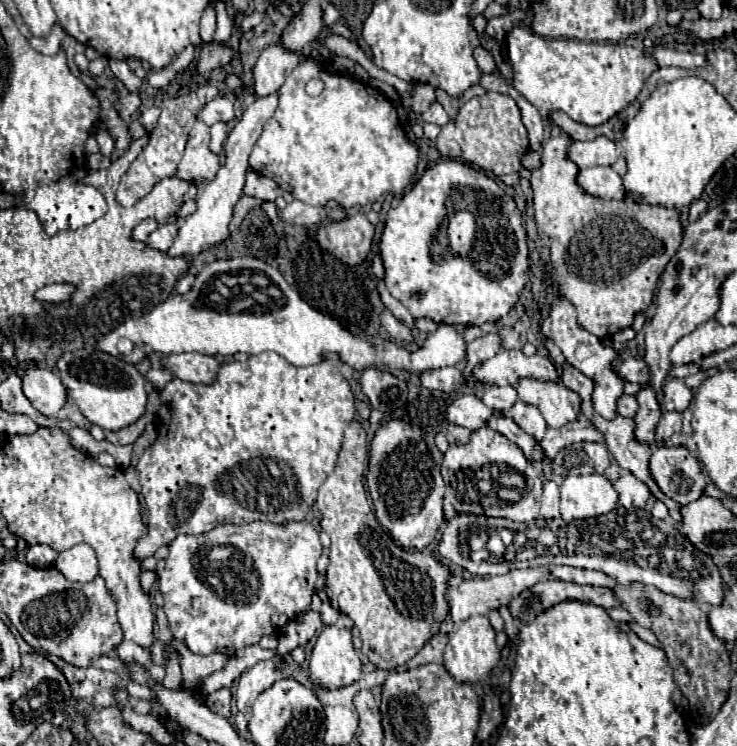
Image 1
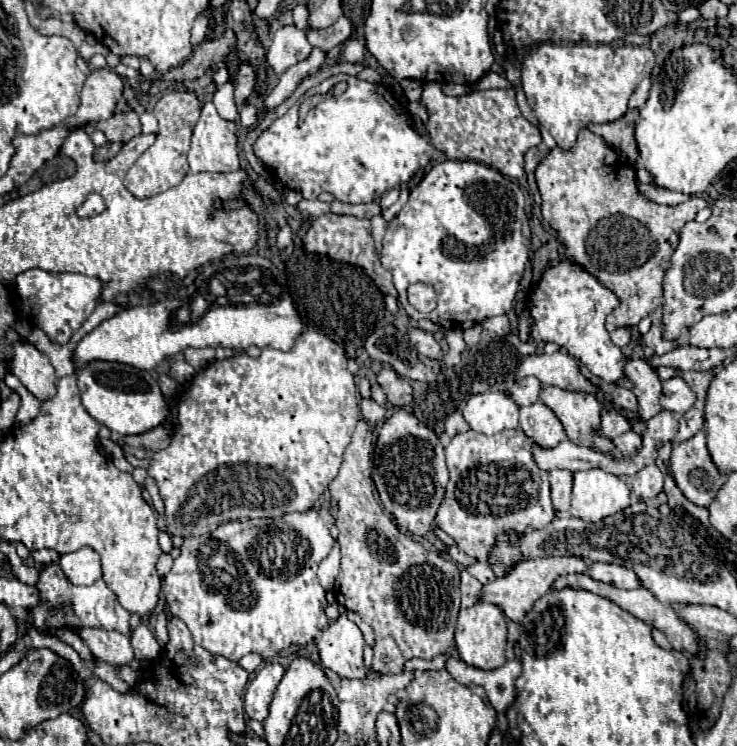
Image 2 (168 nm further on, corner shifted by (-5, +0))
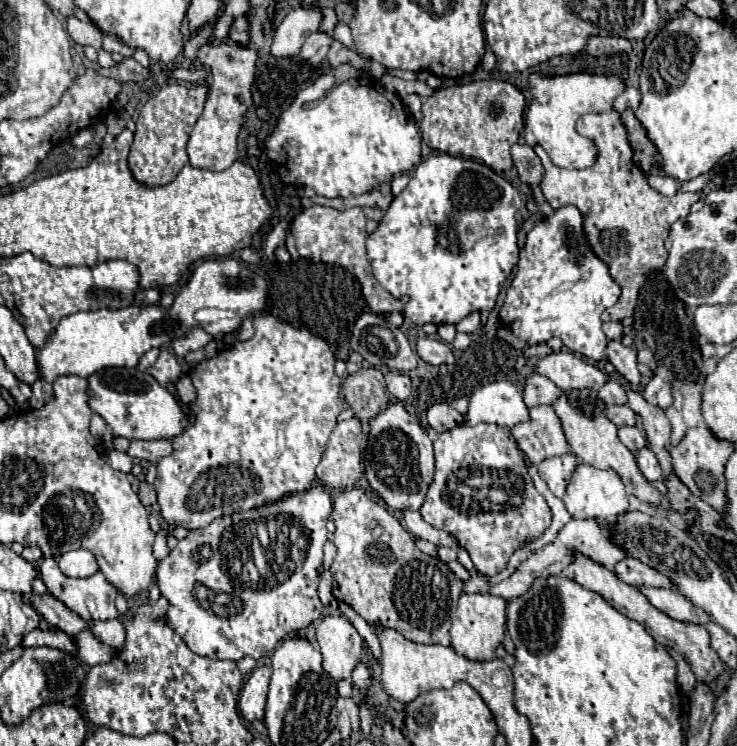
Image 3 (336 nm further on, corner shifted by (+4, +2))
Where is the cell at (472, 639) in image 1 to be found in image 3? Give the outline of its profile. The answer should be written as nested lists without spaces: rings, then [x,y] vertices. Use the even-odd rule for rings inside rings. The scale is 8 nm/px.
[[[461,594],[451,626],[451,646],[457,654],[469,660],[493,660],[497,646],[503,642],[507,622],[507,600],[485,594]]]

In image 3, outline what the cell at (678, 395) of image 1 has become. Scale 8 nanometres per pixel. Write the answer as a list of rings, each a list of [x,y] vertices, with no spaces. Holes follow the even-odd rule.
[[[653,376],[647,386],[643,388],[643,398],[653,404],[653,406],[659,406],[659,408],[669,408],[673,398],[671,398],[671,386],[661,378],[661,376]]]

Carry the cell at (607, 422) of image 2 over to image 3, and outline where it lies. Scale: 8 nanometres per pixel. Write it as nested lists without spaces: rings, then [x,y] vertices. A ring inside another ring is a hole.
[[[609,406],[607,416],[617,426],[633,426],[635,424],[635,412],[629,406]]]

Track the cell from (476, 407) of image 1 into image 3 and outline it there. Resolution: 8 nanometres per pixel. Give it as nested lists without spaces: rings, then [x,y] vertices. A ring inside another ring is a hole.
[[[503,380],[477,388],[469,400],[469,412],[463,418],[469,426],[491,422],[513,428],[515,424],[529,420],[529,408],[523,402],[521,388]]]

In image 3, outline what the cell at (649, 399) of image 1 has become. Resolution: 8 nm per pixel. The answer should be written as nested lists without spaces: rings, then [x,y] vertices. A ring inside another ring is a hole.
[[[609,340],[605,354],[607,354],[607,360],[617,368],[617,372],[623,374],[631,384],[641,382],[641,374],[637,370],[637,350],[635,348],[627,348],[621,342]]]

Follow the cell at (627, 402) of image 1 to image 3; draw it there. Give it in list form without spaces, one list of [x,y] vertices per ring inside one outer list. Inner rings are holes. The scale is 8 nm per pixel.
[[[611,380],[607,382],[601,390],[599,390],[599,398],[607,404],[607,406],[613,406],[613,404],[627,404],[627,396],[625,396],[625,388]]]

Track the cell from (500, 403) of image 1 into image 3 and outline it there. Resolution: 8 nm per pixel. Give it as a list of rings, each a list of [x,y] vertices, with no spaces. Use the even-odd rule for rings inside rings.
[[[541,374],[527,376],[525,386],[523,386],[523,398],[529,408],[539,406],[539,404],[553,404],[563,394],[565,392],[559,386],[555,386],[549,378],[545,378]]]

